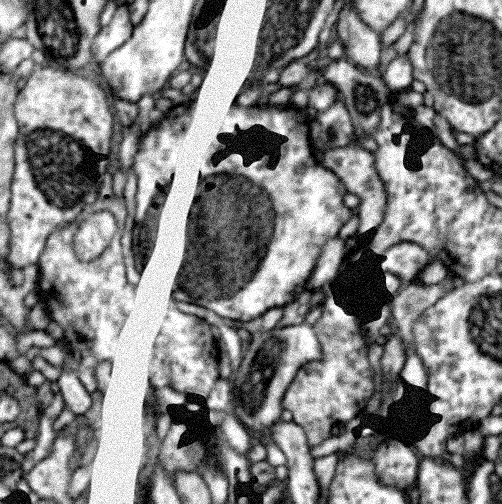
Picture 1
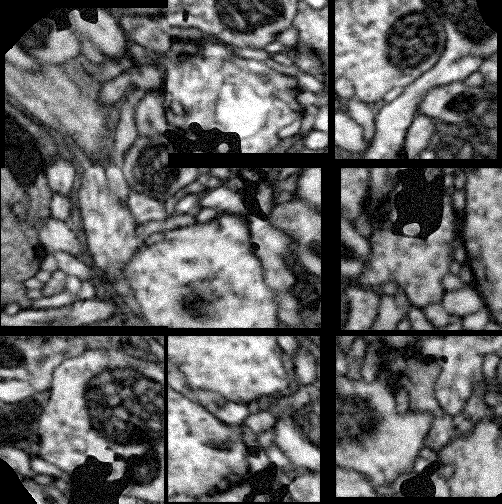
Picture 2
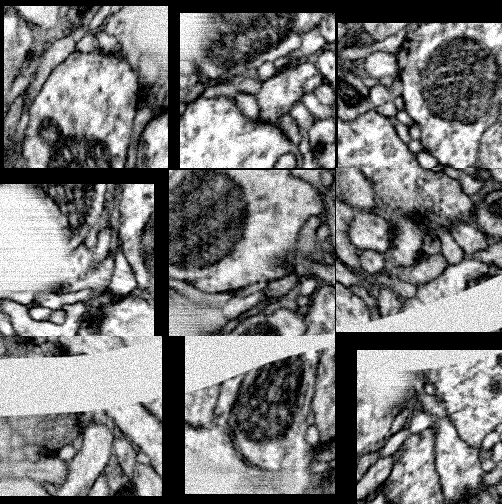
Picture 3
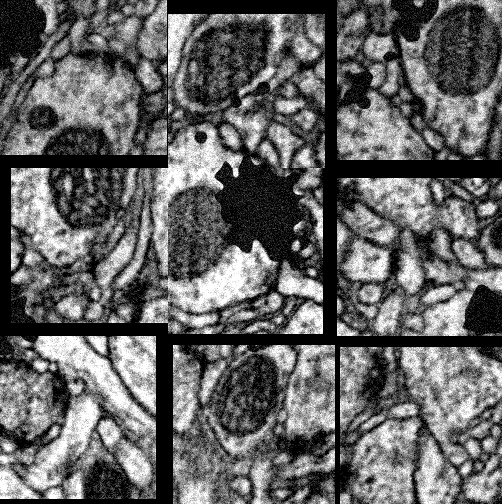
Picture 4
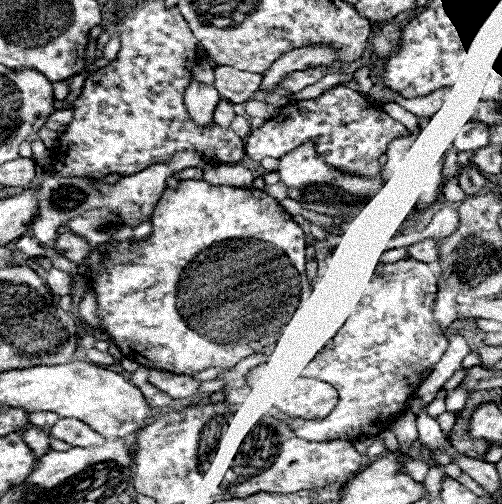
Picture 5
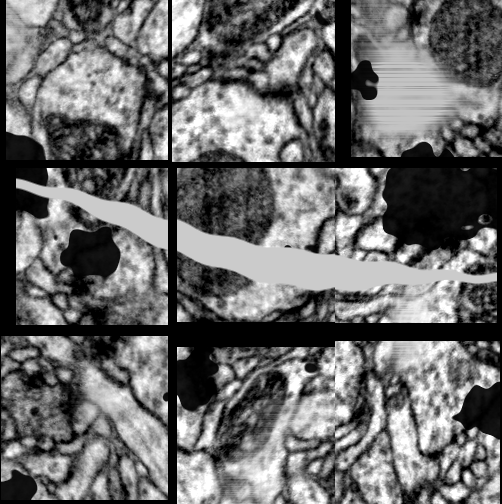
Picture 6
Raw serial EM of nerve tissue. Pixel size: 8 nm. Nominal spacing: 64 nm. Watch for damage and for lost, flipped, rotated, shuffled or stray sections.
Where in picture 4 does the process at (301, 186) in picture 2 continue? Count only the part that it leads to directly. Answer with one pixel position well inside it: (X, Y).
(364, 263)

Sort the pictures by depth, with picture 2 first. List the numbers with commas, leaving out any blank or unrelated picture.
2, 4, 3, 6, 1, 5

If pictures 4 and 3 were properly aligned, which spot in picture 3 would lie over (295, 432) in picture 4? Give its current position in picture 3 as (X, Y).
(323, 437)

